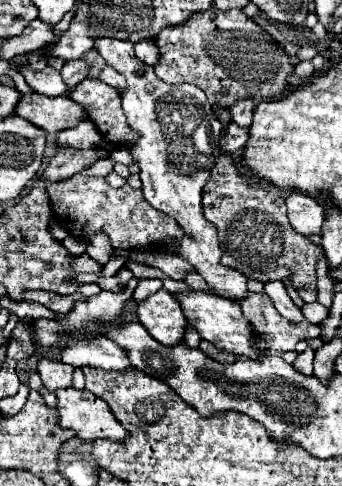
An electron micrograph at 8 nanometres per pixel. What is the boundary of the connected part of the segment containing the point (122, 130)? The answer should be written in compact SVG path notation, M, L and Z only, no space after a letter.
M86 78L72 92L72 100L88 112L88 118L96 124L106 142L130 146L138 138L138 132L126 122L116 88L102 84L98 78Z

